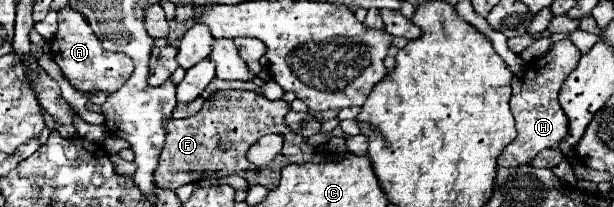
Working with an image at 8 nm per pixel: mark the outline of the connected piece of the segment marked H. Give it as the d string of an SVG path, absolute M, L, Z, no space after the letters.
M561 40L555 42L545 56L535 58L527 64L527 72L523 76L523 88L519 94L511 96L511 112L517 122L517 138L509 142L501 152L497 160L499 166L529 164L535 158L535 154L539 154L545 148L555 148L567 136L569 120L563 108L559 106L557 94L565 78L575 70L579 58L581 58L579 48L571 40Z

